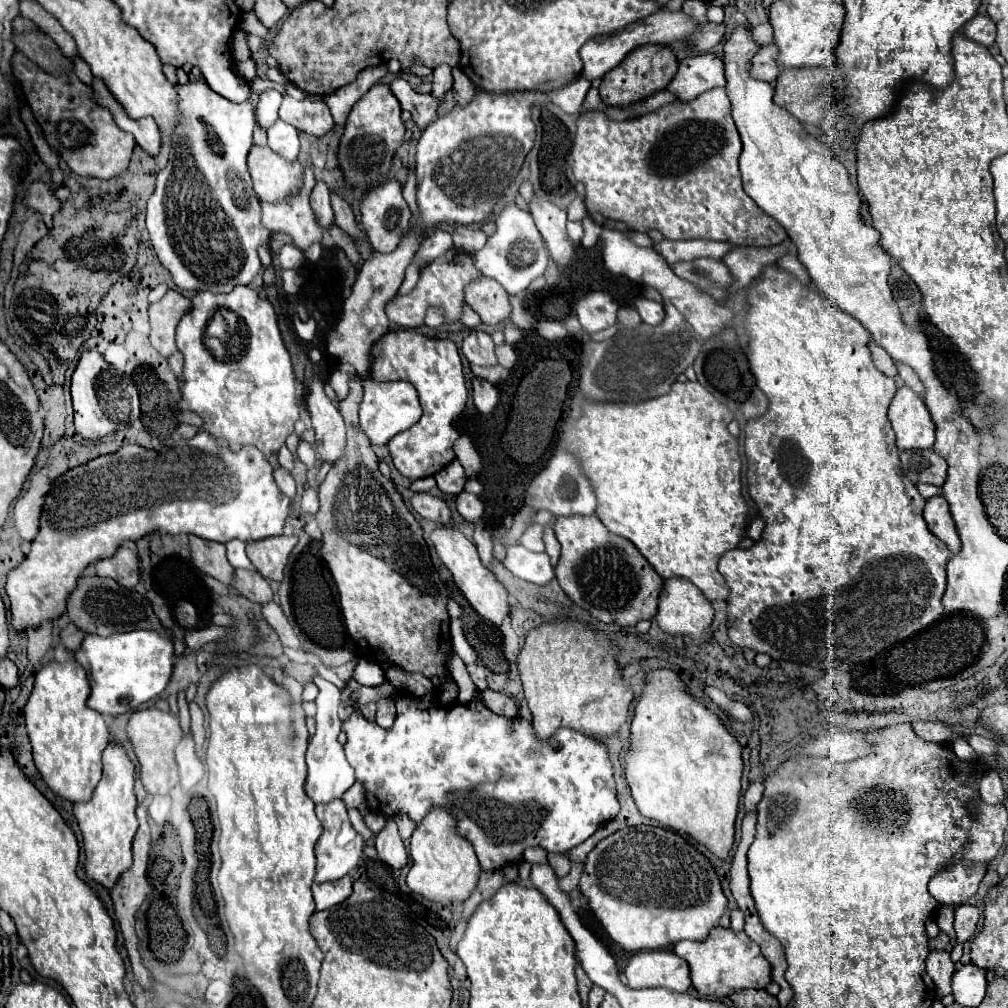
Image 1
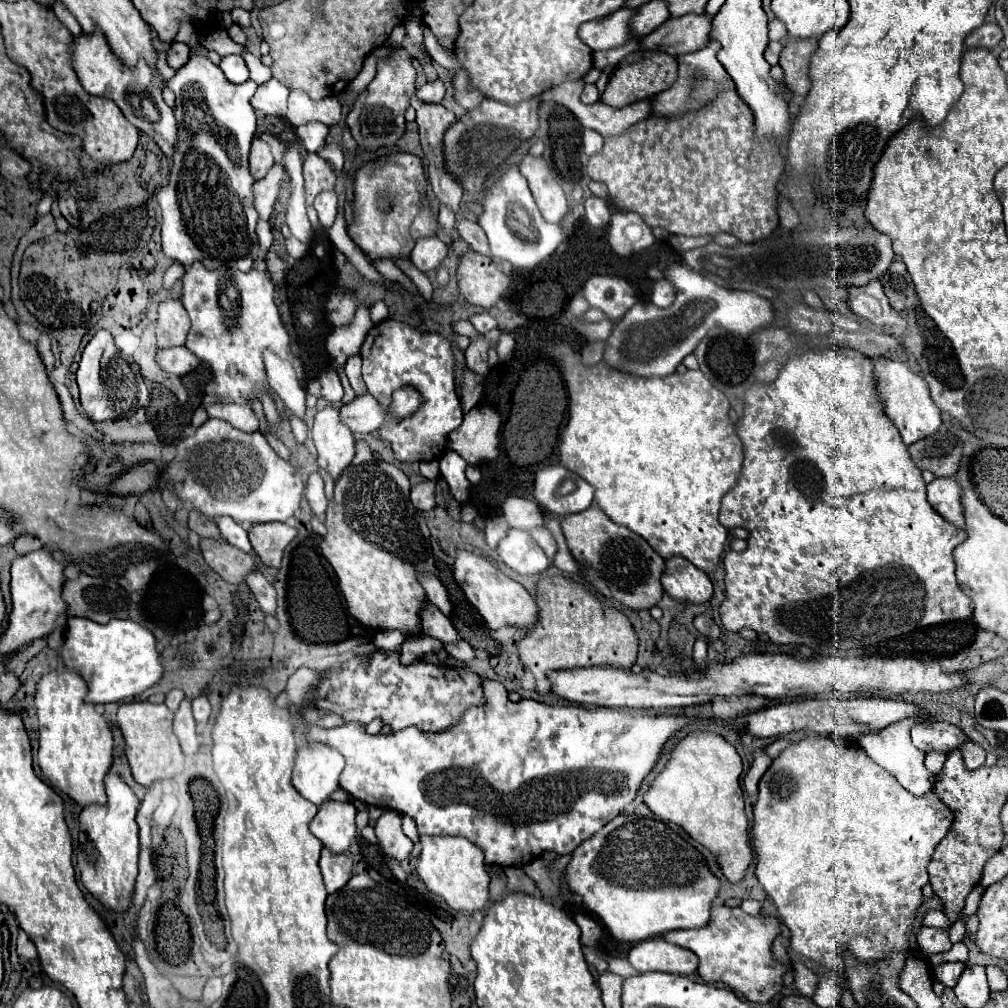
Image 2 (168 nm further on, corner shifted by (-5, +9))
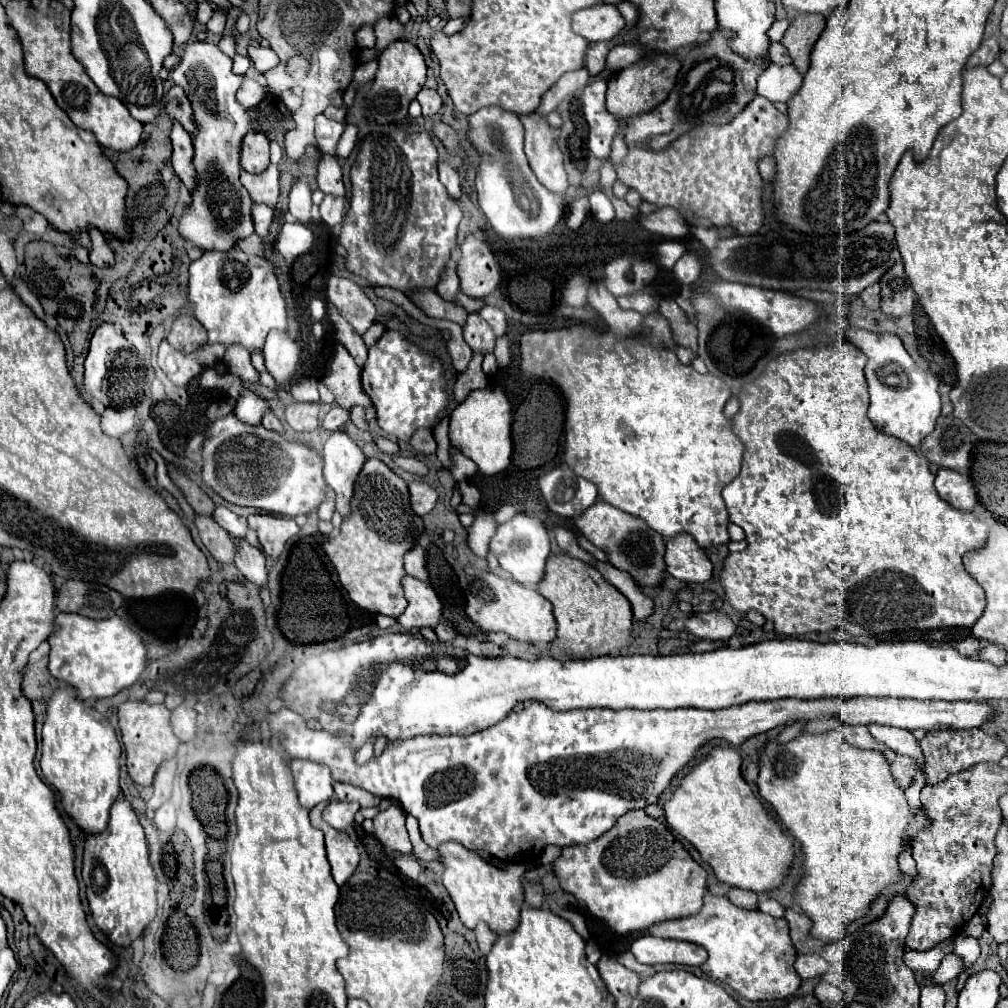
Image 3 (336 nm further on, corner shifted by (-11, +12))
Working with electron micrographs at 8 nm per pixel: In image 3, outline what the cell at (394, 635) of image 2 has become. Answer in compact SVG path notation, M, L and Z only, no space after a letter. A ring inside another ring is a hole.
M406 576L402 580L404 590L406 590L406 600L408 608L404 610L402 616L398 616L398 624L406 632L418 632L420 628L436 628L440 618L442 618L442 602L432 590L432 586Z

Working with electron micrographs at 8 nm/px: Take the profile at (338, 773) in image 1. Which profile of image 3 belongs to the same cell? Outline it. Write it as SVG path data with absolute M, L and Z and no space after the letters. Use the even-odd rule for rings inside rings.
M290 760L290 770L302 806L314 808L316 804L330 800L334 796L330 768L312 760Z

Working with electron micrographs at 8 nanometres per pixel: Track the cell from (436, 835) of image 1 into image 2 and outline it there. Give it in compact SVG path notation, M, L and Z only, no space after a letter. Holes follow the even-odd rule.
M420 837L422 855L418 859L418 877L426 883L428 891L446 899L446 903L460 913L482 911L488 901L490 877L484 869L484 853L464 837Z

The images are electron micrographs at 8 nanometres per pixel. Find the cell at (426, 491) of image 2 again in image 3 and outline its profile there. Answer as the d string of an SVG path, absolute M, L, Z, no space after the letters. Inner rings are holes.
M422 480L410 482L408 490L410 490L410 504L412 504L412 508L418 516L424 516L434 508L434 504L438 500L438 494L430 484L426 484Z

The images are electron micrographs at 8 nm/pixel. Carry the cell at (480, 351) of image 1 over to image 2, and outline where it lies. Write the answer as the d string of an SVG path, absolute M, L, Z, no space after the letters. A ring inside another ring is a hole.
M488 311L478 313L478 315L472 315L472 317L470 317L470 323L474 325L474 329L476 329L478 333L488 333L490 329L496 327L496 319L494 319Z

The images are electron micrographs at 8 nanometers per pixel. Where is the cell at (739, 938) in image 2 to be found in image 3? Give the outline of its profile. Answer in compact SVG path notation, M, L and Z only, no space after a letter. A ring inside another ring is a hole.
M708 892L700 914L654 924L650 926L650 934L704 946L708 960L700 966L702 972L726 982L746 1000L784 1000L800 988L800 978L794 970L796 950L790 942L788 922L784 918L772 918L760 910L738 908L726 896Z

